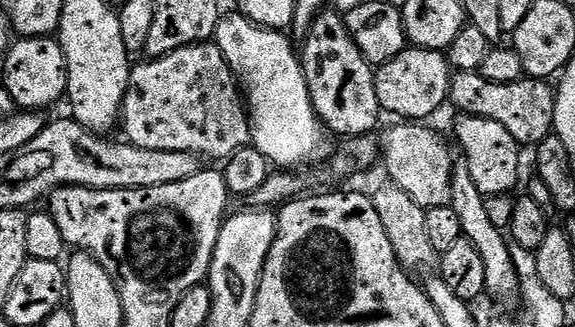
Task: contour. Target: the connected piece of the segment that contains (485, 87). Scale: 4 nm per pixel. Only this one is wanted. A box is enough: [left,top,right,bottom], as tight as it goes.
[450,72,556,146]

